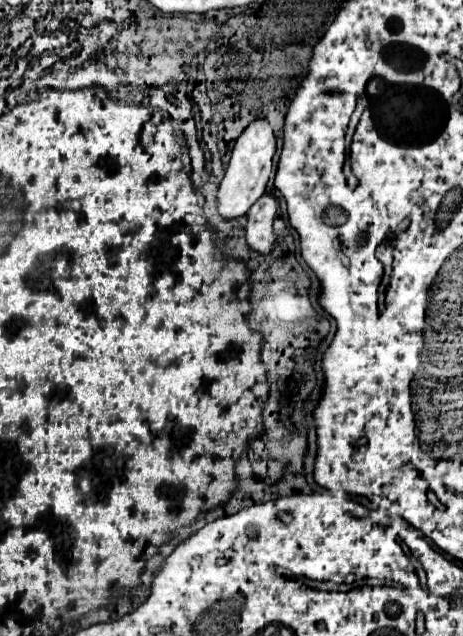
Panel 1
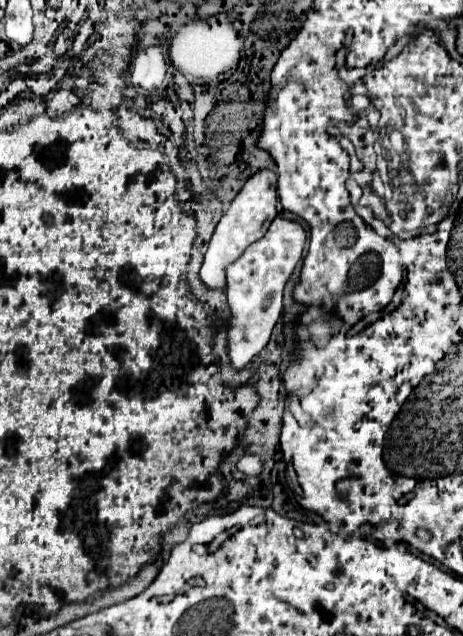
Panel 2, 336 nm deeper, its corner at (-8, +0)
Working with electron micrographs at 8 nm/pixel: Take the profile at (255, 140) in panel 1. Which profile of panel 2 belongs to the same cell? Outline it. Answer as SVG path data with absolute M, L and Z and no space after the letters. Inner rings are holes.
M261 169L255 175L251 175L237 197L229 203L229 209L223 213L221 221L217 223L217 229L209 241L209 249L205 253L205 261L201 267L201 281L211 287L219 289L225 287L225 269L243 255L243 251L261 239L271 225L271 221L277 215L277 173L271 169Z

